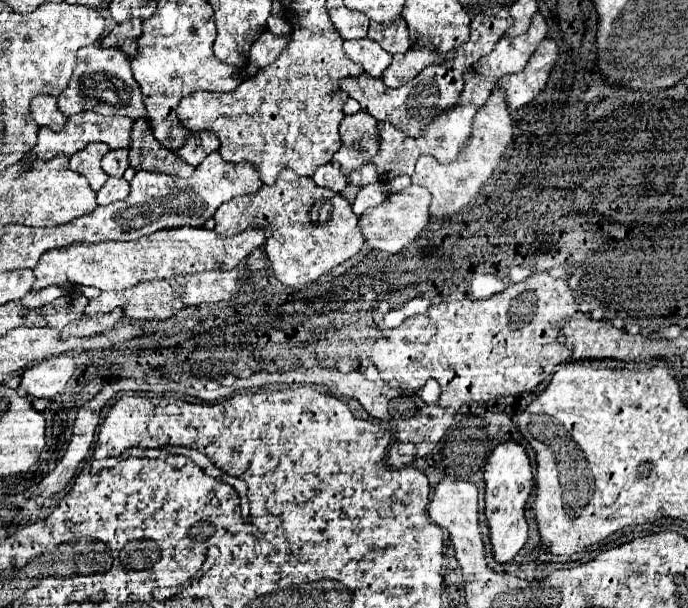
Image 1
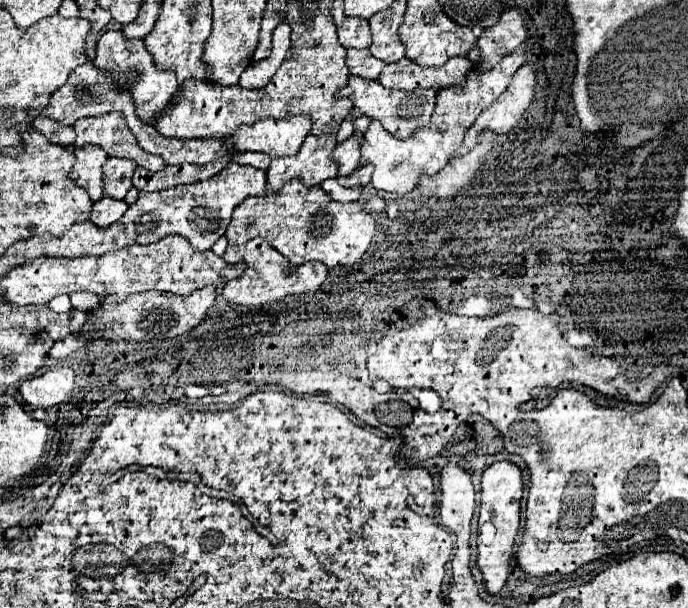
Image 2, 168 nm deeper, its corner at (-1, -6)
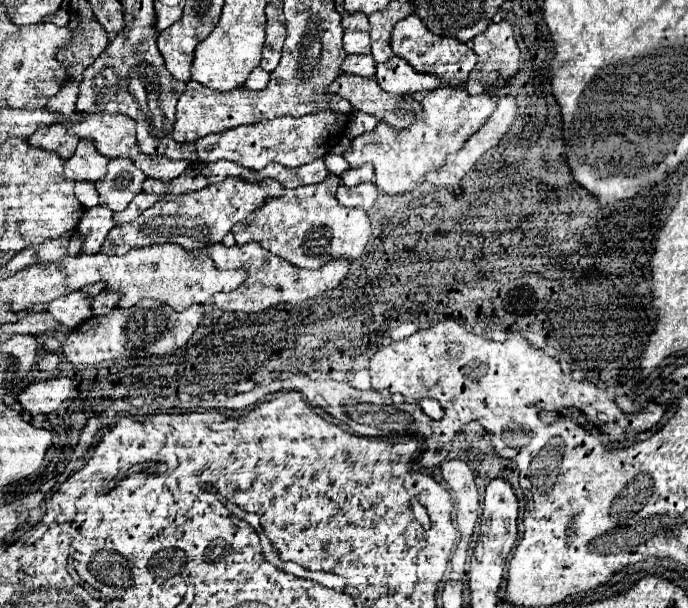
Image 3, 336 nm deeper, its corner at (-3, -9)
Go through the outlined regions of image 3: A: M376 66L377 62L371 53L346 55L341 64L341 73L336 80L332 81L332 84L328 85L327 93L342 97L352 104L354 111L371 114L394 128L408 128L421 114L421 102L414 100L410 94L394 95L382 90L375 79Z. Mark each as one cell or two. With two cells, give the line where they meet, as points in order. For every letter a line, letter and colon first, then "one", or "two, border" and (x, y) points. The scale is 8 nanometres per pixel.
A: two, border (341, 73), (358, 75), (374, 77)

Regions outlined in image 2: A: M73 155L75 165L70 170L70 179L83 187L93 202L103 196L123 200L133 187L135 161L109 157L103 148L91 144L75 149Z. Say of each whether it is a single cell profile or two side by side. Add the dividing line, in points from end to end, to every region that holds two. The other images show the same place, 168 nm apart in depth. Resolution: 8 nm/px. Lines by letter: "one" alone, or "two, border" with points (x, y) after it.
A: two, border (109, 157), (103, 163), (101, 169), (103, 195)

